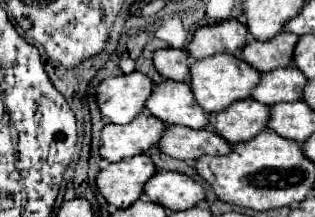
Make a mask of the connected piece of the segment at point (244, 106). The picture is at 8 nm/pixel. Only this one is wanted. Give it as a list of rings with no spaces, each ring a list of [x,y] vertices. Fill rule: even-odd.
[[[242,99],[232,103],[226,111],[210,113],[210,125],[232,145],[250,141],[262,133],[270,119],[270,107],[256,99]]]

